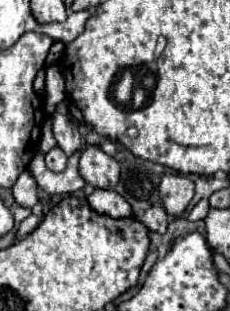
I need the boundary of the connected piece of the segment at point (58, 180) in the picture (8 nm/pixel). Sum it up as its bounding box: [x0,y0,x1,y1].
[28,152,86,194]

